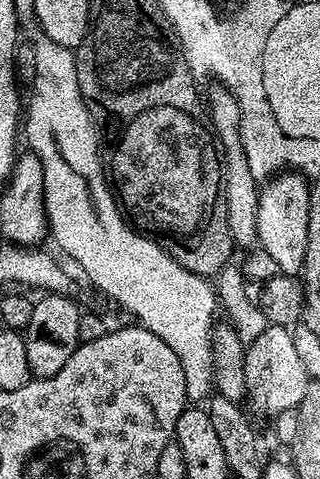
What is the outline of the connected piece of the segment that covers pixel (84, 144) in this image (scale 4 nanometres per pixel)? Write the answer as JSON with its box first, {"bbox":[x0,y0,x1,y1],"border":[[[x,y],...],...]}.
{"bbox":[22,33,218,401],"border":[[[36,33],[32,39],[32,92],[26,95],[26,114],[22,119],[22,135],[28,138],[27,150],[31,154],[38,157],[38,161],[42,161],[42,169],[44,170],[44,212],[48,215],[48,231],[56,238],[56,243],[84,270],[84,275],[101,291],[104,295],[109,295],[114,302],[120,307],[125,307],[130,314],[133,315],[135,322],[146,328],[150,333],[154,333],[158,337],[162,337],[162,341],[166,341],[166,345],[170,345],[170,349],[174,349],[174,353],[178,353],[178,361],[182,361],[182,373],[186,373],[186,393],[189,400],[204,401],[208,394],[213,394],[213,364],[212,364],[212,333],[213,328],[217,326],[216,311],[218,313],[218,298],[215,286],[205,276],[190,273],[190,269],[186,269],[182,265],[178,265],[178,261],[174,261],[174,257],[170,257],[164,252],[164,248],[156,242],[155,239],[147,234],[138,233],[136,228],[128,222],[127,218],[122,214],[120,205],[116,201],[116,196],[109,187],[107,178],[104,173],[104,164],[100,157],[100,149],[102,140],[98,134],[96,121],[86,109],[86,101],[82,101],[82,93],[78,89],[78,69],[76,68],[76,57],[73,48],[63,47],[54,41],[50,41],[50,37],[46,37],[43,33]]]}

